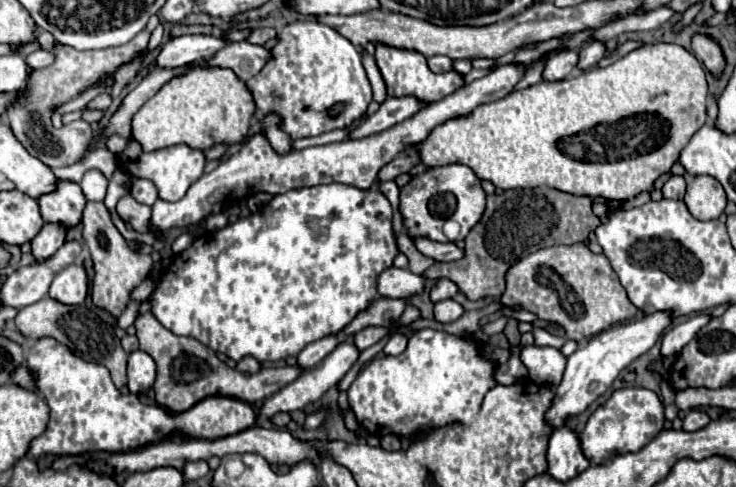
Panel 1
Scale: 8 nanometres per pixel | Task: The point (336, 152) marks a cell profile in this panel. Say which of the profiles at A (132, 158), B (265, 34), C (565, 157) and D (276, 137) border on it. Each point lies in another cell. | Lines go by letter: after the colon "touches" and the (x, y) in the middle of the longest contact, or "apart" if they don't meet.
A: touches (183, 196)
B: apart
C: touches (462, 117)
D: touches (274, 149)

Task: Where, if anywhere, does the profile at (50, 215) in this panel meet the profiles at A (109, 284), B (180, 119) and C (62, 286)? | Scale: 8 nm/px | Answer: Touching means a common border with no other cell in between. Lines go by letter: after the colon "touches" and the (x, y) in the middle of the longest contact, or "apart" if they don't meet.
A: touches (83, 210)
B: apart
C: apart

